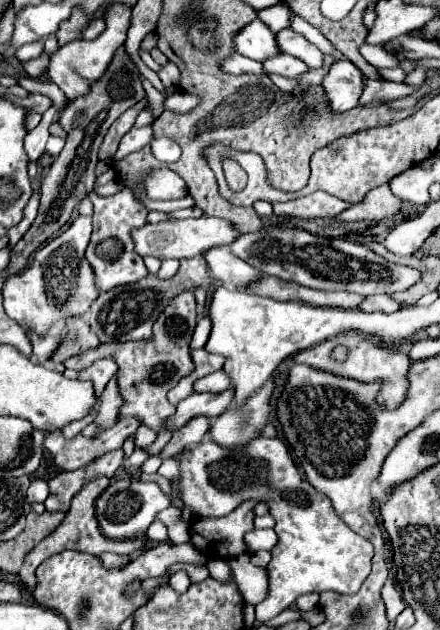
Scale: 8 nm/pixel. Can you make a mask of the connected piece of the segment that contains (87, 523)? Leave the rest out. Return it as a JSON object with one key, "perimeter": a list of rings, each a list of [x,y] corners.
{"perimeter":[[[98,477],[94,481],[88,481],[88,485],[84,485],[84,489],[80,489],[80,493],[76,493],[76,497],[72,499],[70,511],[66,513],[66,519],[62,521],[62,525],[52,532],[52,535],[48,535],[44,541],[40,541],[40,545],[36,545],[36,549],[32,549],[32,553],[28,553],[28,557],[24,559],[24,565],[20,569],[20,581],[26,585],[26,589],[34,591],[36,587],[36,577],[34,577],[34,571],[36,567],[56,555],[56,553],[62,553],[66,549],[74,549],[74,551],[82,551],[82,553],[92,553],[92,555],[100,555],[104,551],[110,551],[110,553],[118,553],[118,555],[128,555],[130,551],[146,545],[144,539],[132,539],[132,541],[110,541],[108,537],[104,537],[98,529],[98,523],[96,523],[96,515],[94,515],[94,501],[96,497],[108,487],[110,479],[108,477]]]}

